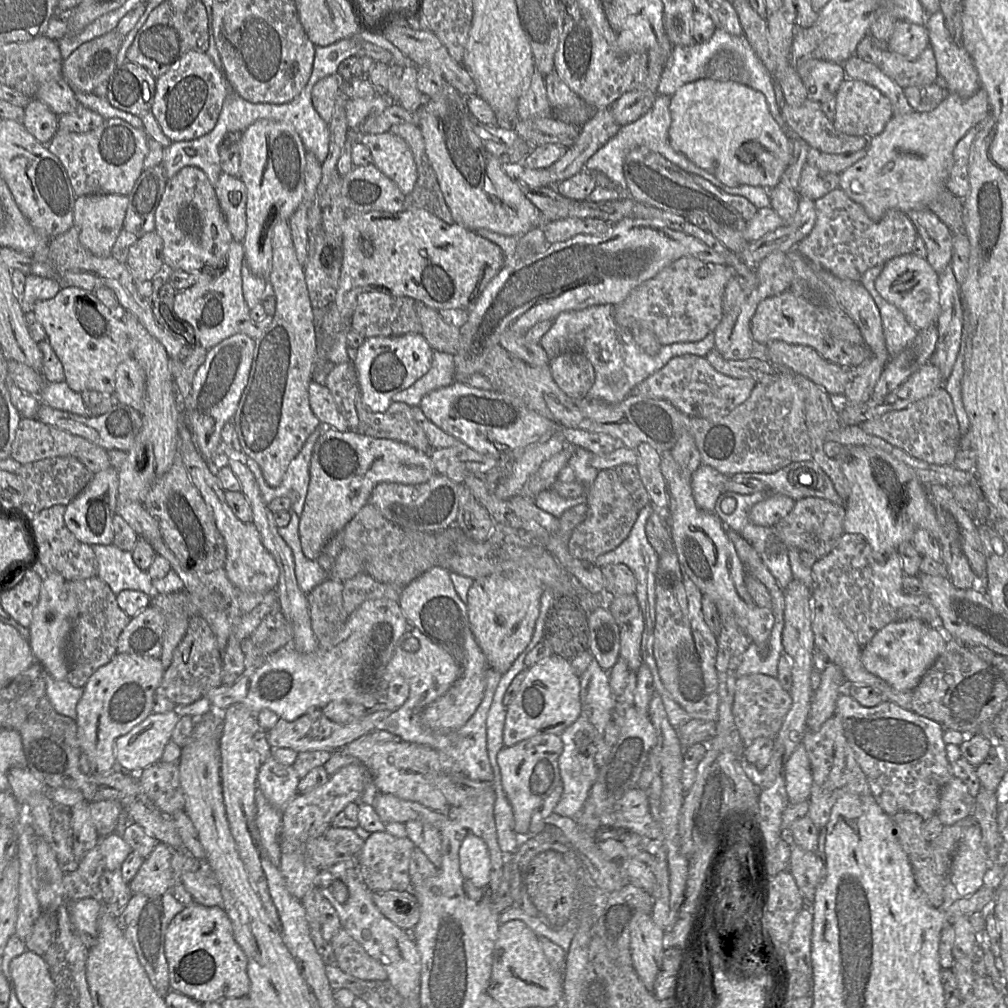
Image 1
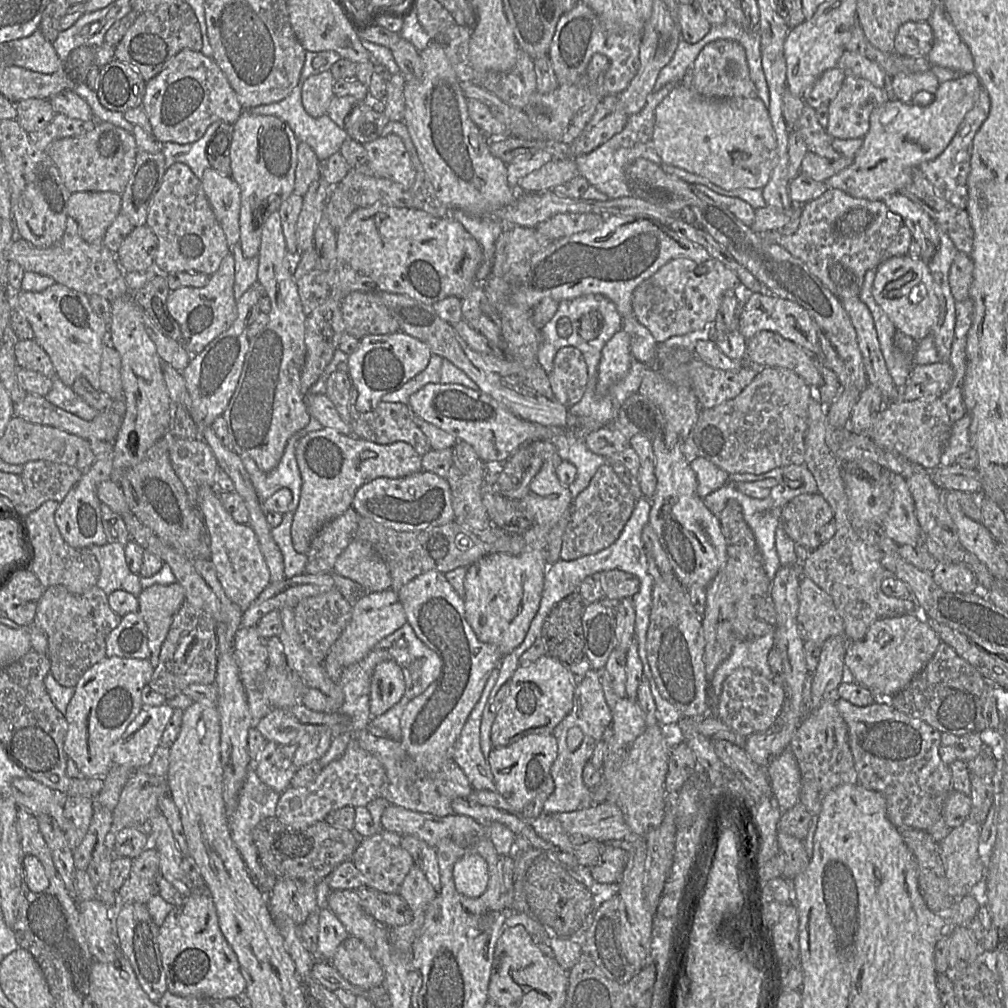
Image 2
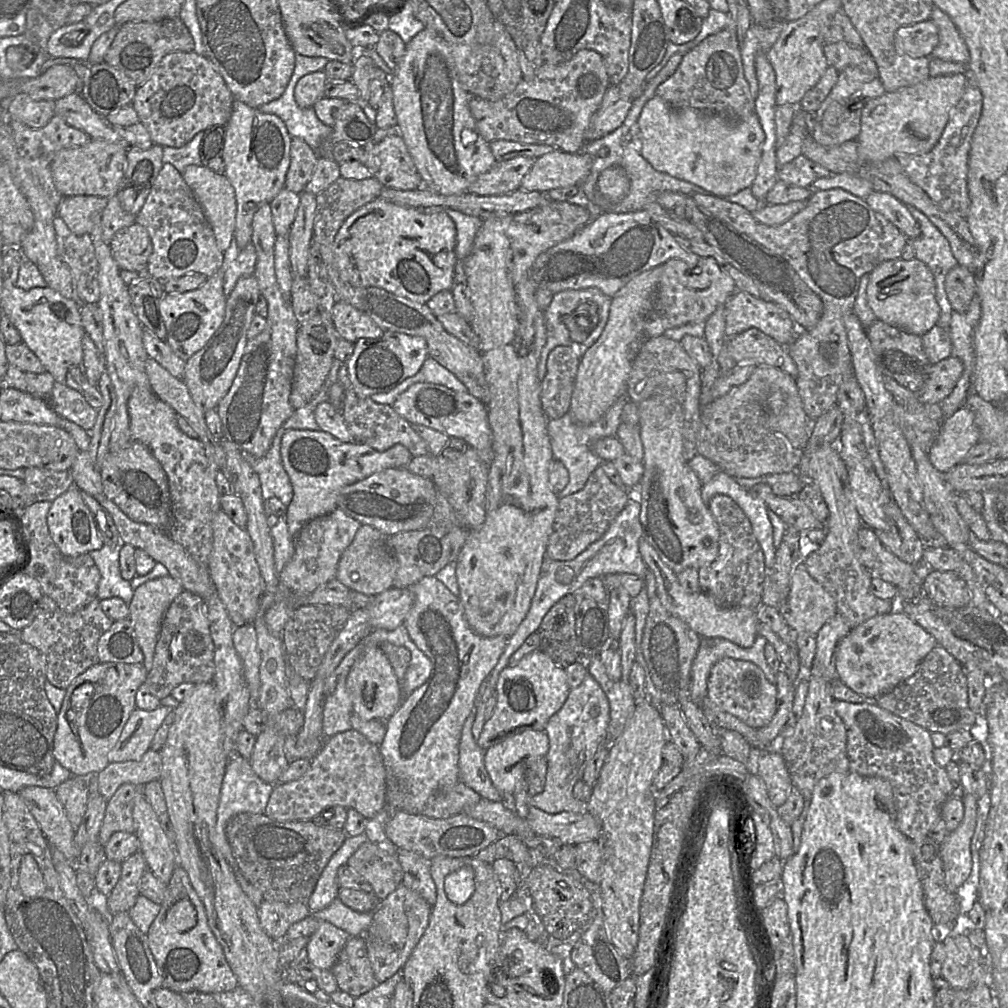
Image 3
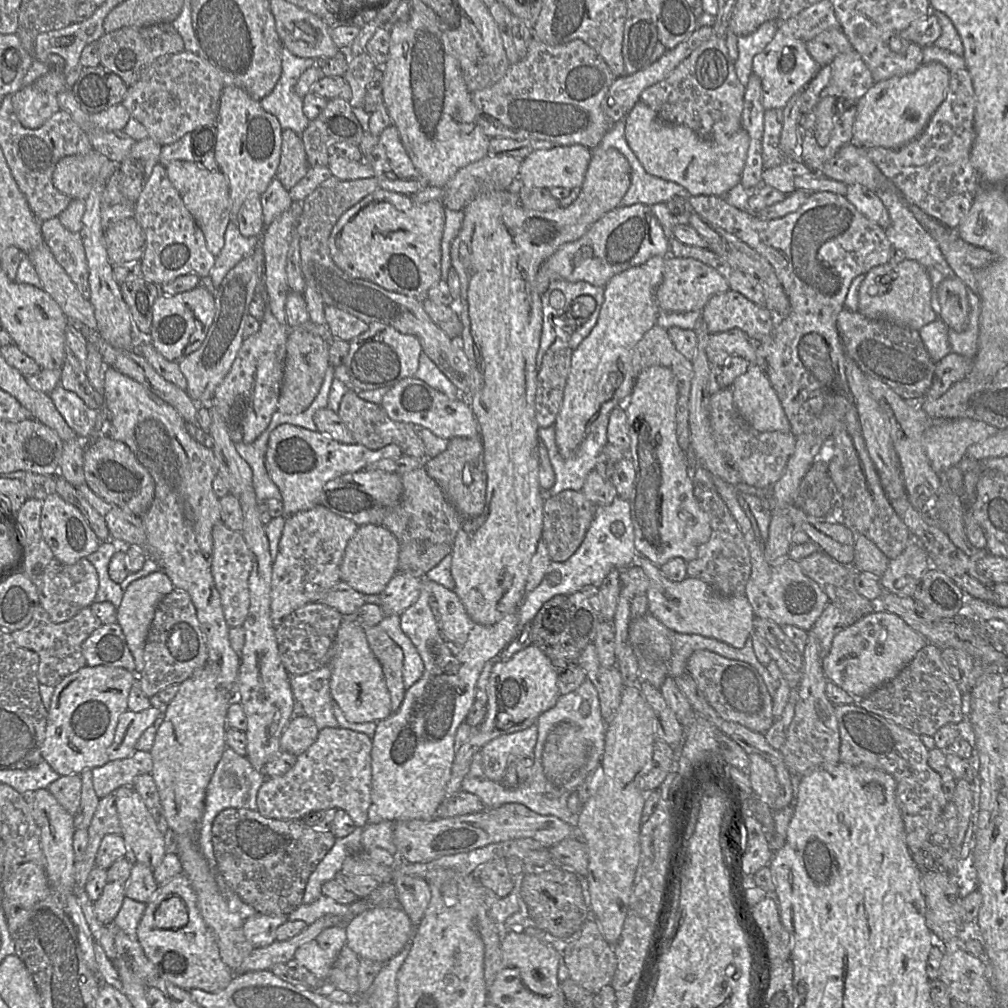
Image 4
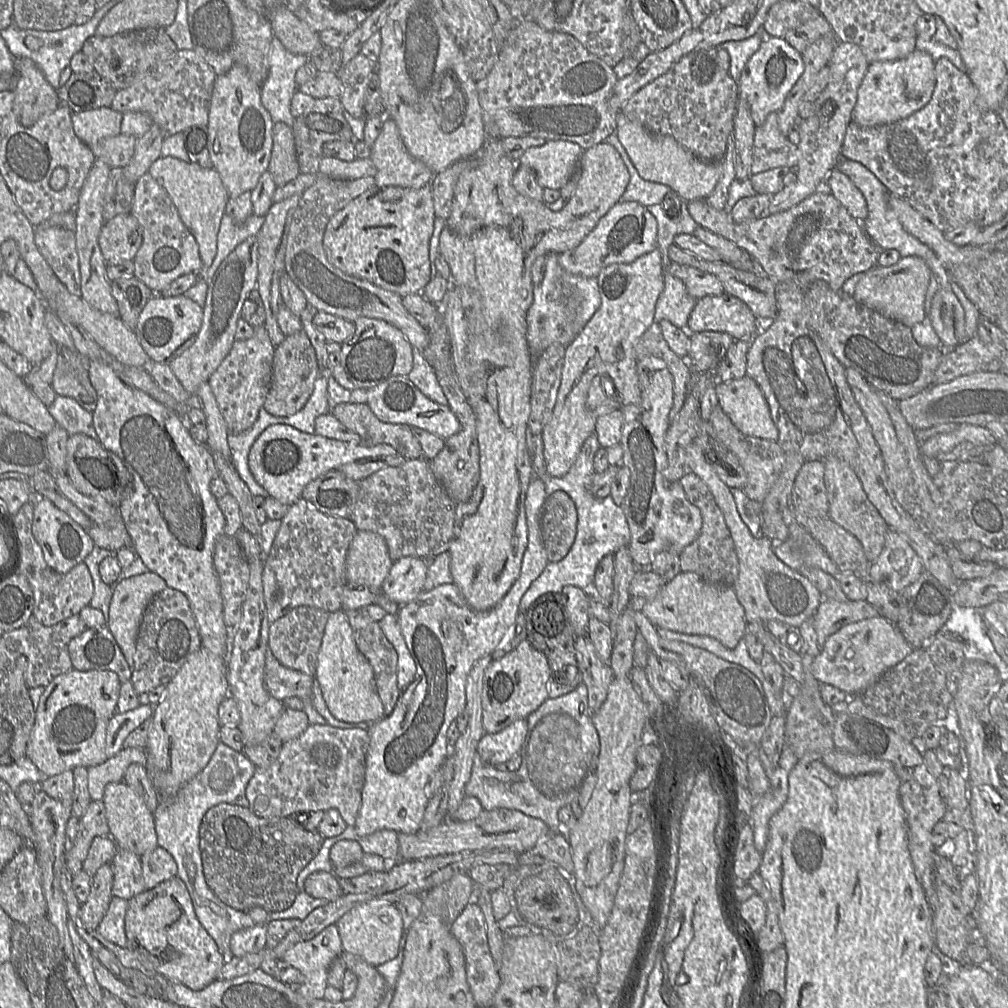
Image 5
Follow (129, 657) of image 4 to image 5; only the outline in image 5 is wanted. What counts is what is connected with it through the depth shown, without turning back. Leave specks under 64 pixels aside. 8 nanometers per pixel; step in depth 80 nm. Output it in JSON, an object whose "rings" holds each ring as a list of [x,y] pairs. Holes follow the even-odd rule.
{"rings":[[[107,626],[87,628],[85,631],[71,639],[68,644],[68,651],[73,669],[75,670],[113,671],[118,675],[119,681],[122,684],[131,679],[132,670]]]}

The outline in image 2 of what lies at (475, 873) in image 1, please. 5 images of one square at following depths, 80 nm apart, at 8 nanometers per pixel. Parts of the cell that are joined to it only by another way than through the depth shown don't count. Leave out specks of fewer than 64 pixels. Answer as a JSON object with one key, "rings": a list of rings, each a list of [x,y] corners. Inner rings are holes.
{"rings":[[[468,850],[454,865],[453,877],[457,891],[466,897],[482,894],[488,884],[486,860],[476,851]]]}

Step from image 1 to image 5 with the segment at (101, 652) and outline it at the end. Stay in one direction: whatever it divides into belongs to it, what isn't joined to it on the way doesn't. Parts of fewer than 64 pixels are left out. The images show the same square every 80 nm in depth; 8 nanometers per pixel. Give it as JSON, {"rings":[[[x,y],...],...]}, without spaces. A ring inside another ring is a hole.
{"rings":[[[78,614],[53,626],[44,626],[31,615],[28,621],[18,629],[2,632],[2,637],[9,650],[26,657],[24,680],[30,689],[38,686],[46,687],[55,677],[73,669],[68,644],[71,639],[86,629],[85,623]]]}

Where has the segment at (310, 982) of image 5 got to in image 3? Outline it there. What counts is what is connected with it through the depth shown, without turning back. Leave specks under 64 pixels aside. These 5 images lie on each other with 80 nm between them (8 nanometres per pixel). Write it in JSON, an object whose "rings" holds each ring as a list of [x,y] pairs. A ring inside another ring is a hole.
{"rings":[[[319,922],[319,926],[310,936],[302,956],[314,966],[330,970],[349,938],[350,935],[346,931],[330,922]]]}

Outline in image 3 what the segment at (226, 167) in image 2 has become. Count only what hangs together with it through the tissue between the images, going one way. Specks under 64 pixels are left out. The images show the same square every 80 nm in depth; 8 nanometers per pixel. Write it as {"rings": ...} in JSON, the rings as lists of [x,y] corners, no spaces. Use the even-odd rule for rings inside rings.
{"rings":[[[212,126],[197,133],[201,137],[201,166],[210,168],[216,173],[224,174],[225,163],[222,158],[225,143],[225,126]]]}

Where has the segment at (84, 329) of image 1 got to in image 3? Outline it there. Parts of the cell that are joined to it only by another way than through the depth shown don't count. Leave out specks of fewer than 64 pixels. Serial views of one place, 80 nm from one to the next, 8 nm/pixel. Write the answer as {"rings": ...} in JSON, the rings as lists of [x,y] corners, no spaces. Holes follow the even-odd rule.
{"rings":[[[16,285],[4,289],[1,307],[3,315],[18,329],[22,342],[37,355],[57,382],[65,383],[68,370],[82,366],[86,333],[78,302],[65,298],[48,286],[25,290]]]}

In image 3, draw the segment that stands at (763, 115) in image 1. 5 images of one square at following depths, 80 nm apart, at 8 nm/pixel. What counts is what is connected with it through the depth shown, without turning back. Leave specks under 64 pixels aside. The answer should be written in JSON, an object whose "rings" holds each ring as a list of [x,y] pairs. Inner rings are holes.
{"rings":[[[655,96],[644,105],[638,119],[638,127],[641,139],[640,153],[659,172],[690,182],[719,197],[730,196],[750,188],[756,178],[765,133],[755,112],[746,118],[733,120],[723,115],[706,114],[691,108],[674,109]]]}

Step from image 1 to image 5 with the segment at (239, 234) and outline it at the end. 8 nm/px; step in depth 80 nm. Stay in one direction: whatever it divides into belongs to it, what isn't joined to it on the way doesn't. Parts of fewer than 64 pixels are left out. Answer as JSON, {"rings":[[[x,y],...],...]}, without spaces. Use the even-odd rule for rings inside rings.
{"rings":[[[171,156],[159,157],[149,167],[147,173],[165,189],[182,222],[195,237],[205,270],[216,256],[217,236],[229,199],[220,175],[213,167],[203,168],[198,164],[185,162]]]}

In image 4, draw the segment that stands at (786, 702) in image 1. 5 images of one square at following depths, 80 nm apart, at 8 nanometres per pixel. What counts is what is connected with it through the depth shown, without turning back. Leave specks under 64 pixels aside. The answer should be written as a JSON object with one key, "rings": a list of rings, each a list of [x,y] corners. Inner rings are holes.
{"rings":[[[698,650],[689,657],[686,671],[723,719],[762,734],[772,726],[774,722],[772,697],[762,676],[752,665],[725,658],[711,651]]]}

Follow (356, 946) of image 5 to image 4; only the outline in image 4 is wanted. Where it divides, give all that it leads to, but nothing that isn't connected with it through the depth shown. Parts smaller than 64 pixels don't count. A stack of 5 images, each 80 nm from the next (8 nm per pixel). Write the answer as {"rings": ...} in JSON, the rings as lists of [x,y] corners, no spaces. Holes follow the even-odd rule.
{"rings":[[[375,907],[353,917],[344,925],[347,942],[361,960],[386,963],[396,957],[410,940],[414,931],[408,915],[402,908]]]}

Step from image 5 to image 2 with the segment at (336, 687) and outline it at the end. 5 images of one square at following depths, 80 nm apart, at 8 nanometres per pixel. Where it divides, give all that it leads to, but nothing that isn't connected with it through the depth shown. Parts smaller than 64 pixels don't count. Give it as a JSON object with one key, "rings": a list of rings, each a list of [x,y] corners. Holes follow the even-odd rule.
{"rings":[[[393,660],[379,663],[370,684],[370,713],[377,717],[385,714],[400,702],[406,689],[401,668]]]}

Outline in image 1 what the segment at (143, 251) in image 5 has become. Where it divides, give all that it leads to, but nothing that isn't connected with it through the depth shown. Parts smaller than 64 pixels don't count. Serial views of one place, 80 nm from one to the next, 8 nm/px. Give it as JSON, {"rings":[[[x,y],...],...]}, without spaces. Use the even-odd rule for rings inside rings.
{"rings":[[[186,166],[172,178],[155,211],[155,231],[163,240],[165,270],[218,276],[225,268],[232,234],[216,196],[215,188],[201,169]]]}

